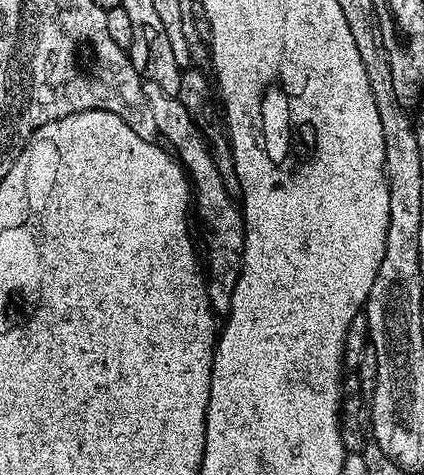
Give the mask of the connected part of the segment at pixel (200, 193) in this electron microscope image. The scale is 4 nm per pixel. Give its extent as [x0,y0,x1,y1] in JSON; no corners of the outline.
[142,81,246,315]

